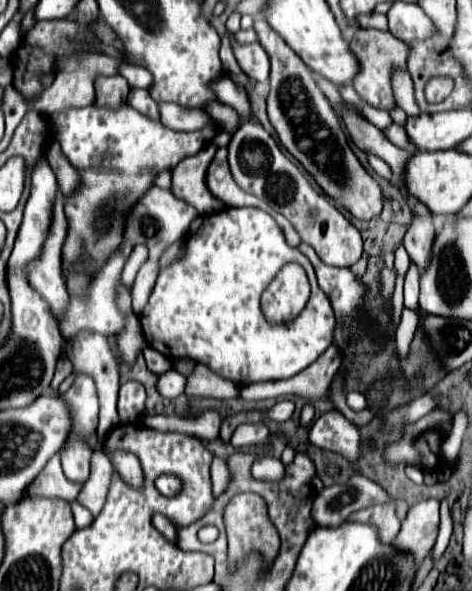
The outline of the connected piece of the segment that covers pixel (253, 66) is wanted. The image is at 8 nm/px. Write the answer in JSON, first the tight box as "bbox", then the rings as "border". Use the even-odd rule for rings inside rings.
{"bbox":[230,36,270,82],"border":[[[230,36],[230,40],[232,40],[234,56],[236,56],[240,68],[244,70],[244,74],[256,82],[266,82],[268,74],[270,74],[270,60],[268,60],[264,48],[258,42],[236,44],[232,36]]]}

